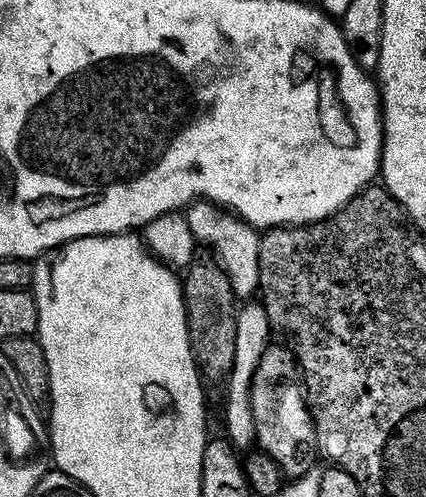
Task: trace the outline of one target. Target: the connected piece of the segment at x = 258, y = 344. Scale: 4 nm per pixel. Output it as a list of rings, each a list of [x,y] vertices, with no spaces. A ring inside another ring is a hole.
[[[249,301],[237,312],[237,328],[235,329],[235,361],[233,370],[227,376],[229,382],[229,396],[225,399],[225,431],[234,448],[252,448],[257,434],[255,433],[255,421],[251,413],[251,401],[249,400],[249,386],[253,380],[255,369],[261,360],[261,354],[270,346],[271,328],[269,318],[265,312],[265,304],[261,301]],[[257,302],[257,303],[253,303]],[[246,306],[246,307],[245,307]]]

